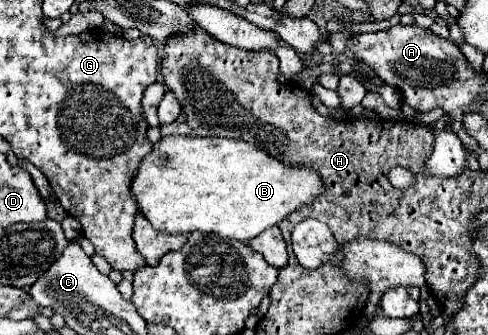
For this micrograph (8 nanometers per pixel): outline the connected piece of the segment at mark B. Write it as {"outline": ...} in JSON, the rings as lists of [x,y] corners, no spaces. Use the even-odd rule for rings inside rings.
{"outline":[[[164,136],[142,160],[138,172],[132,178],[130,192],[138,206],[138,212],[142,212],[142,216],[160,232],[190,234],[194,230],[200,230],[248,242],[262,230],[276,226],[296,208],[318,198],[324,192],[324,182],[316,172],[312,172],[312,168],[292,168],[290,164],[272,158],[264,150],[244,140]]]}

